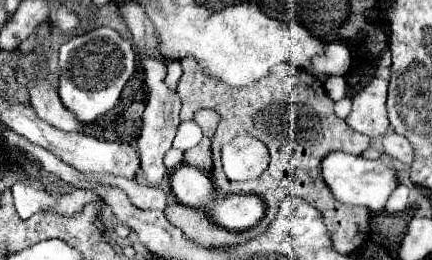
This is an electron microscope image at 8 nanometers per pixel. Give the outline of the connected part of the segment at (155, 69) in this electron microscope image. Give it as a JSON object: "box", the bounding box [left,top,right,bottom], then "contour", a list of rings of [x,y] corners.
{"box":[138,55,180,185],"contour":[[[148,55],[142,61],[142,69],[144,69],[144,83],[148,89],[148,105],[144,111],[144,125],[142,125],[142,133],[138,137],[138,151],[140,151],[140,169],[144,173],[144,177],[156,185],[162,181],[162,177],[166,175],[166,167],[162,163],[164,153],[172,147],[172,139],[174,133],[180,125],[178,113],[180,113],[180,97],[174,89],[170,89],[164,79],[166,79],[166,61],[164,57],[156,57],[156,55]]]}

